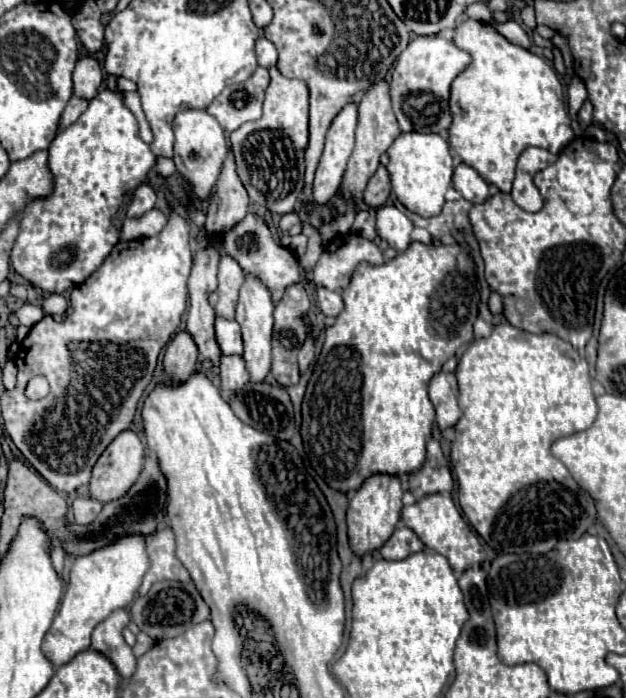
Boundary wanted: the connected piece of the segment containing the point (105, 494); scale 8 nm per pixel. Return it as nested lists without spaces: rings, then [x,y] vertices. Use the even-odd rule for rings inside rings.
[[[133,431],[119,433],[93,467],[89,495],[107,503],[123,497],[143,467],[143,443]]]

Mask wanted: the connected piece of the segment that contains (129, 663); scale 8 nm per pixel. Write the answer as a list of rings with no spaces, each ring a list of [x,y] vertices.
[[[119,609],[113,611],[107,619],[103,619],[103,623],[99,623],[91,635],[91,647],[101,651],[115,663],[123,681],[127,681],[135,671],[135,655],[123,639],[123,629],[127,627],[127,623],[127,611]]]

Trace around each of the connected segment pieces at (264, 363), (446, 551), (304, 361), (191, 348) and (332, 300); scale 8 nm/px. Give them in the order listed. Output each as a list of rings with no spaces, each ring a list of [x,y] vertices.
[[[245,277],[245,283],[239,293],[239,305],[237,305],[237,317],[235,321],[241,327],[243,333],[243,359],[245,367],[249,371],[249,381],[251,383],[261,383],[265,381],[267,373],[271,371],[271,333],[273,333],[273,301],[267,291],[267,287],[255,279],[255,277]]]
[[[450,492],[427,495],[419,503],[403,507],[401,517],[403,517],[405,525],[417,533],[417,537],[423,541],[425,547],[447,557],[447,561],[455,573],[463,573],[473,563],[481,563],[485,559],[485,549],[483,549],[481,541],[477,539],[477,535],[471,531],[471,527],[465,523],[461,513],[457,511]]]
[[[309,335],[307,341],[305,341],[305,345],[303,345],[301,351],[299,351],[299,371],[303,373],[303,371],[311,365],[313,359],[315,359],[315,345],[313,345],[311,335]]]
[[[187,331],[177,333],[167,349],[163,359],[163,377],[171,381],[187,381],[197,365],[197,347]]]
[[[319,287],[317,289],[317,305],[321,307],[321,311],[325,315],[339,315],[341,309],[343,309],[343,299],[341,299],[341,293],[339,291],[329,291],[325,287]]]

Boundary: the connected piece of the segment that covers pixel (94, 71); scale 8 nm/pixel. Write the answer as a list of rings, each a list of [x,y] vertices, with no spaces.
[[[83,57],[77,61],[73,71],[73,95],[91,101],[103,83],[101,67],[93,57]]]

